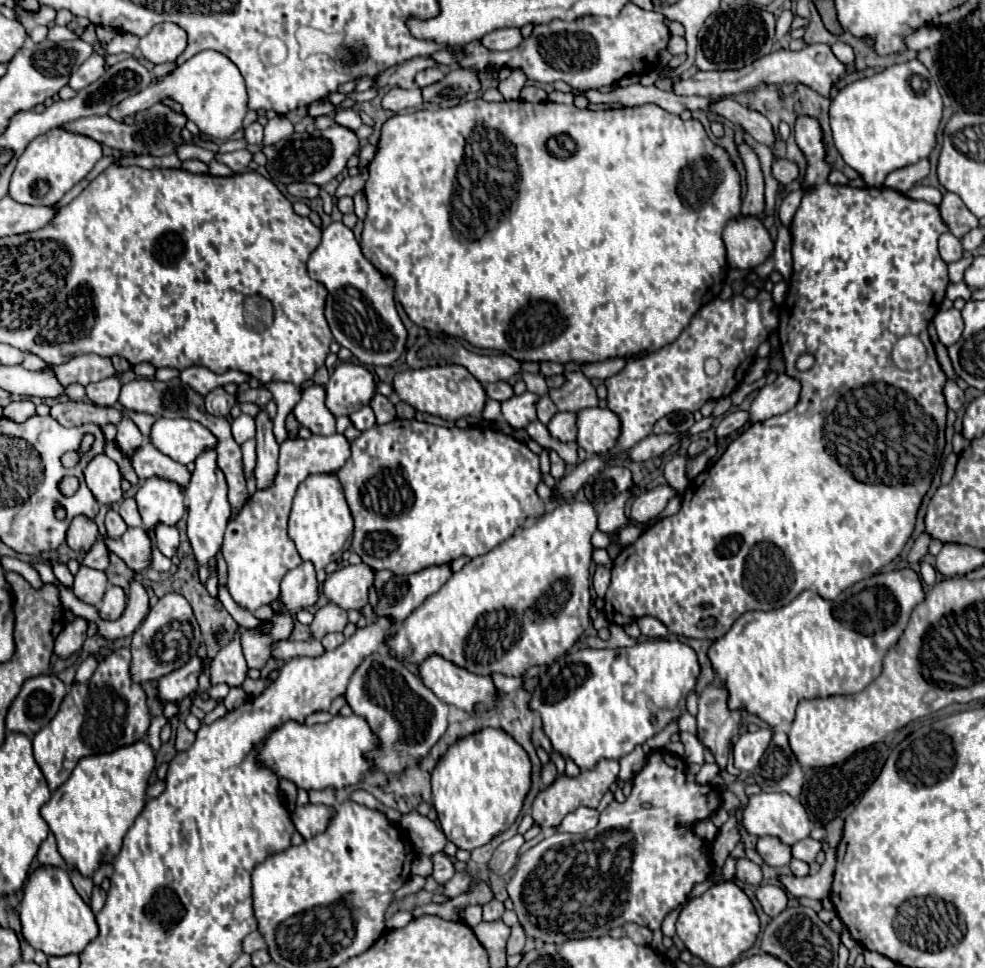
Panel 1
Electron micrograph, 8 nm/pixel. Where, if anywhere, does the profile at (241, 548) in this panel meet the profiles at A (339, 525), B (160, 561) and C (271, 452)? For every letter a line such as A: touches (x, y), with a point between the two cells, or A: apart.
A: touches (292, 505)
B: apart
C: touches (275, 474)

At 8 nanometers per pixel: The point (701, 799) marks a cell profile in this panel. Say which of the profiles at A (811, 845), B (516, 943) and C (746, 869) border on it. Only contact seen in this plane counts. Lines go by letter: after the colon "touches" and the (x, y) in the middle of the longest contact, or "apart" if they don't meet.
A: apart
B: touches (523, 929)
C: apart

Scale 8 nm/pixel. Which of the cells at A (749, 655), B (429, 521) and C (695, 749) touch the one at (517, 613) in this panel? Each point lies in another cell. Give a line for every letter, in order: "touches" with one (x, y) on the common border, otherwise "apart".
A: apart
B: touches (511, 534)
C: apart

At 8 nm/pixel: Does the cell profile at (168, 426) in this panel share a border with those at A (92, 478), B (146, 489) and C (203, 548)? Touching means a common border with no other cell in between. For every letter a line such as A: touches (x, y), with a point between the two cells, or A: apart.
A: apart
B: apart
C: touches (202, 452)

